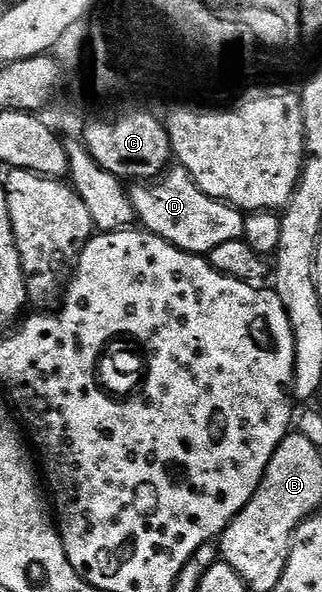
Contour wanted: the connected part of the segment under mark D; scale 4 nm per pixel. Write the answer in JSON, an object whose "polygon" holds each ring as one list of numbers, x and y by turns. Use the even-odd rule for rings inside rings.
{"polygon":[[173,166,156,180,134,183,129,188,129,197,140,227,144,231,154,232,184,252,207,254,223,242,243,237,245,216,241,209,203,194,189,171,183,167]]}

